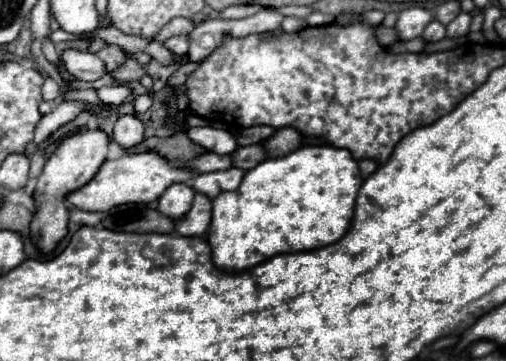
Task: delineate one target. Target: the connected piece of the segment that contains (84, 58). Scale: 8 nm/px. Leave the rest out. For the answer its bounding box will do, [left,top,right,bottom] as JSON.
[63,50,107,82]

